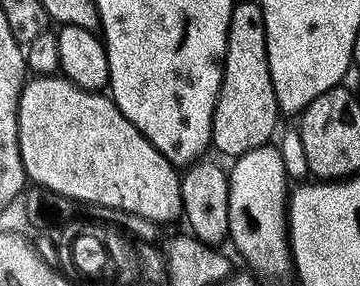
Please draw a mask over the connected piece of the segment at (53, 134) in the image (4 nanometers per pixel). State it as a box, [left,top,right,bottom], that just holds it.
[17,75,182,226]

